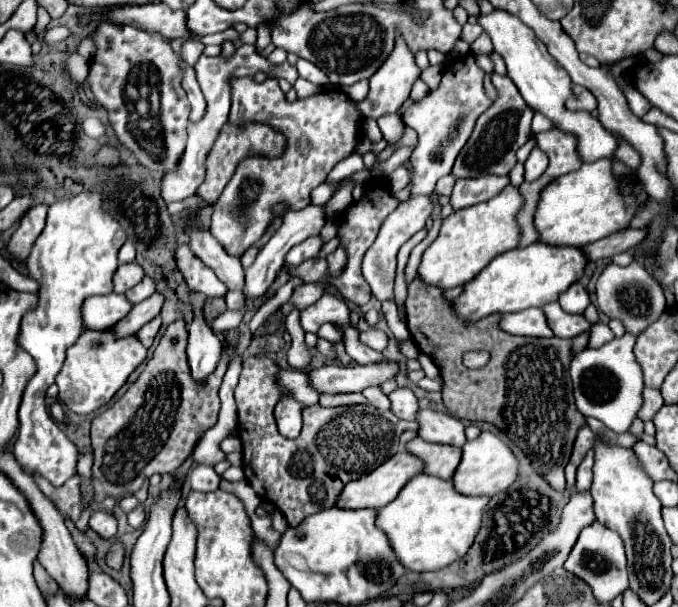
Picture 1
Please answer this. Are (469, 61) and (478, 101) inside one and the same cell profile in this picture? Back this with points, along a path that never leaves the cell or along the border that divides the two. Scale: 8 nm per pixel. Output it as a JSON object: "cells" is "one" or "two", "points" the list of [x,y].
{"cells":"one","points":[[472,74]]}

